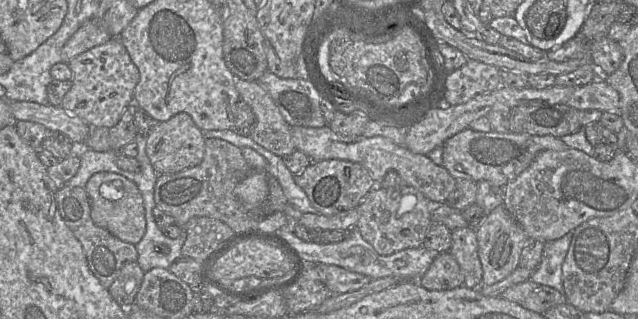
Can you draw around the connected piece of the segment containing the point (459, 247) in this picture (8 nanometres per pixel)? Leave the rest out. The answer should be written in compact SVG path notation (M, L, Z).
M460 227L451 231L452 243L449 252L458 262L463 274L463 285L480 288L482 285L482 264L478 255L476 228Z

